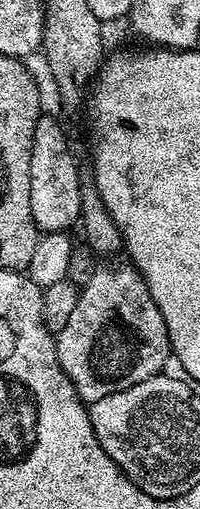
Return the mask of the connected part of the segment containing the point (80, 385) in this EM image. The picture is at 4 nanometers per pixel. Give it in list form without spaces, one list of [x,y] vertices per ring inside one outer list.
[[[123,264],[113,269],[96,268],[90,283],[79,290],[66,327],[55,334],[58,364],[85,403],[106,399],[114,391],[126,391],[142,379],[155,377],[170,355],[162,313],[135,265]]]

